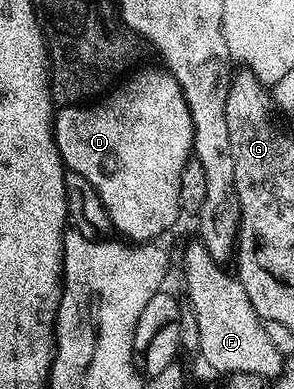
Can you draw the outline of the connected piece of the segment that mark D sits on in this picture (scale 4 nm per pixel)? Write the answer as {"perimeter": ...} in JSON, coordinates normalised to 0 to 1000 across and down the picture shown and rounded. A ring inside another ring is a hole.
{"perimeter":[[[537,172],[459,180],[459,193],[422,206],[350,265],[211,270],[184,288],[184,360],[214,429],[272,445],[272,455],[316,476],[367,548],[378,586],[432,604],[415,609],[442,620],[534,617],[534,604],[558,602],[602,568],[619,542],[616,434],[650,409],[660,383],[660,324],[626,239],[599,198]]]}

